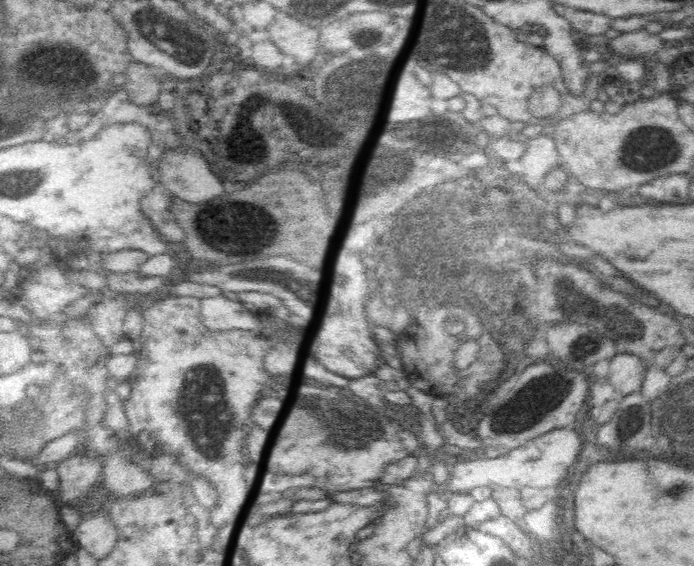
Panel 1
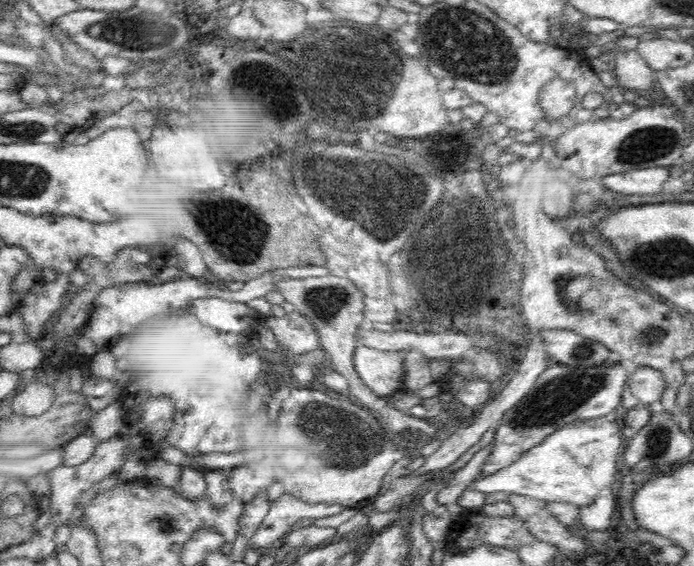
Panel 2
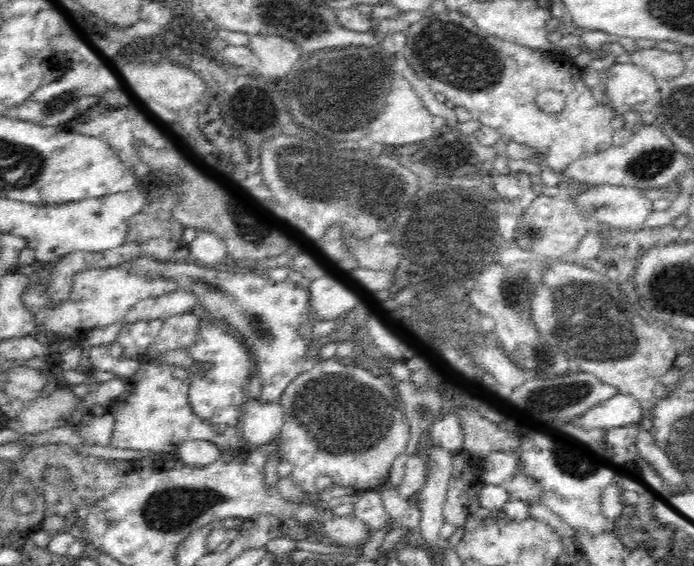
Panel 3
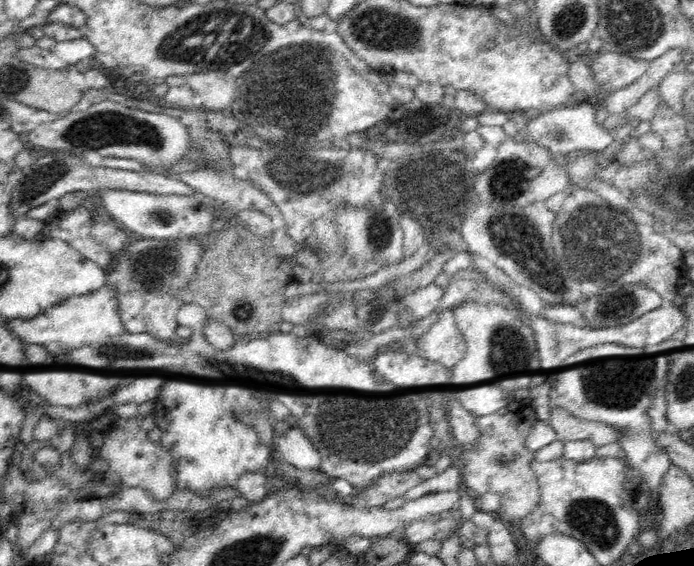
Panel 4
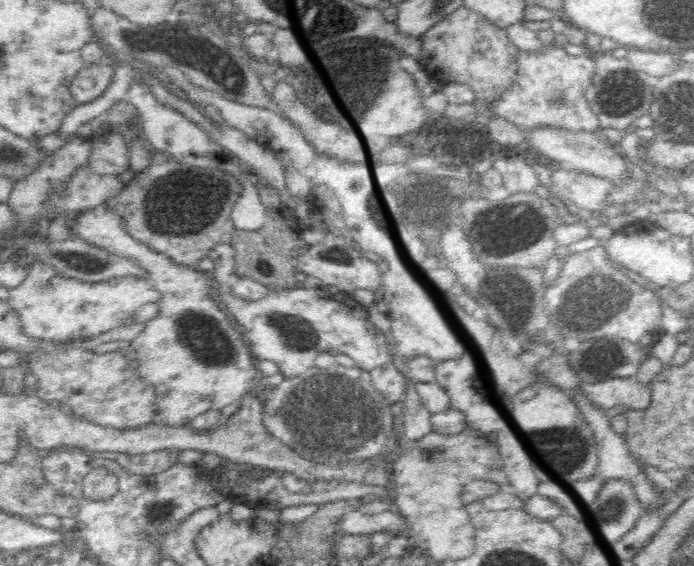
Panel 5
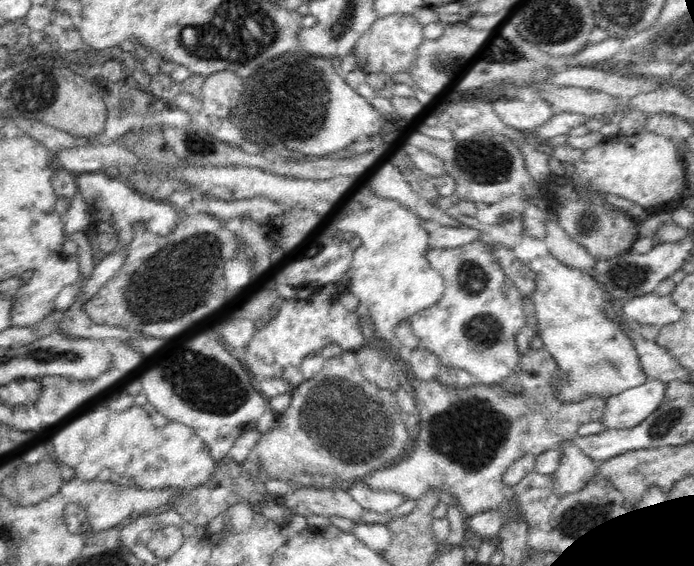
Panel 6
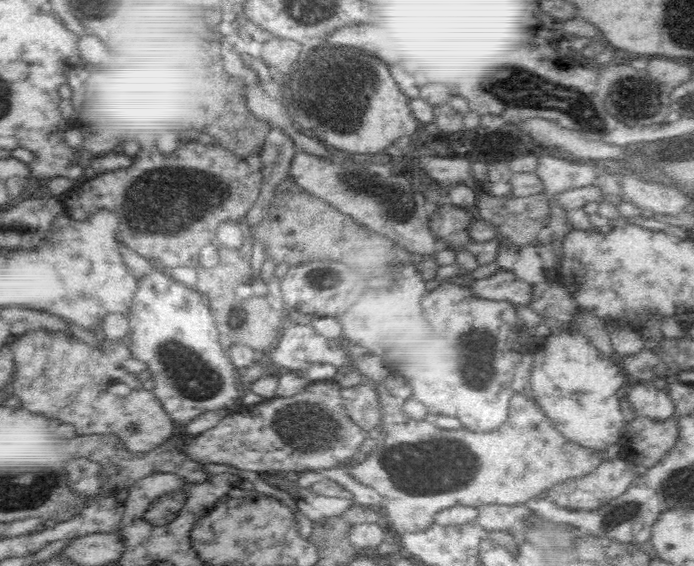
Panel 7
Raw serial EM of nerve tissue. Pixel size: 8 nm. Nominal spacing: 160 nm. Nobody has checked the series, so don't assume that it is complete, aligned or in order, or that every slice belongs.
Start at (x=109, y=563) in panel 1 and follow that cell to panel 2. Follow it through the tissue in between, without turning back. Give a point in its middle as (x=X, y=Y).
(x=139, y=523)

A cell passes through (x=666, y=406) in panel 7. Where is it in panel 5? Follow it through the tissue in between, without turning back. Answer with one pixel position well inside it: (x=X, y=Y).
(x=616, y=392)

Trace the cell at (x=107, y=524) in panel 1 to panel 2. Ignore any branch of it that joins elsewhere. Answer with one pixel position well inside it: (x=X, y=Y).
(x=82, y=546)

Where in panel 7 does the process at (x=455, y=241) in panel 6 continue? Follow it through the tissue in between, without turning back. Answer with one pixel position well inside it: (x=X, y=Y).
(x=503, y=287)

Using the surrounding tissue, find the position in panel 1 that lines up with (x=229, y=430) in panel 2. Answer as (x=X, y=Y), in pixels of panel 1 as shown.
(x=236, y=423)

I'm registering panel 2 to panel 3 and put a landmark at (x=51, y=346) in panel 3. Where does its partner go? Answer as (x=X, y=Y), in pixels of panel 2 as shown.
(x=59, y=358)

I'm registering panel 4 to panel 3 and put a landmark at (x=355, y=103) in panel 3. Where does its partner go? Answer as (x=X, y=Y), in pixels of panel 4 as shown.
(x=307, y=99)

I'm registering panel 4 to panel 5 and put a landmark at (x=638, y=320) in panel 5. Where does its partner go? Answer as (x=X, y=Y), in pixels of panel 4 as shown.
(x=648, y=254)

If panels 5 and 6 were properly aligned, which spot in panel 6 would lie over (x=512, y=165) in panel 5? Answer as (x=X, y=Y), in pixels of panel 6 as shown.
(x=464, y=110)

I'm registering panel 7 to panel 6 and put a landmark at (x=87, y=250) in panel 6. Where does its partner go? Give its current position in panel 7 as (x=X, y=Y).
(x=87, y=140)

